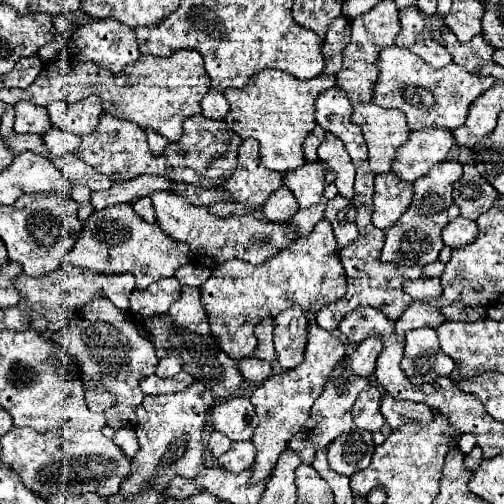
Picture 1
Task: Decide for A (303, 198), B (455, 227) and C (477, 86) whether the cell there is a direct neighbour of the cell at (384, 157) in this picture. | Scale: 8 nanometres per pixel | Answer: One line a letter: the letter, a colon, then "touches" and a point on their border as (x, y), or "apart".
A: apart
B: apart
C: touches (394, 108)

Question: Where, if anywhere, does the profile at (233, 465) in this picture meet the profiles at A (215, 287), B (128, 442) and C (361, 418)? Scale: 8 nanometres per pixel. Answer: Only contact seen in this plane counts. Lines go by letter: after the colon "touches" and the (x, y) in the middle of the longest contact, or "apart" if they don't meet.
A: apart
B: apart
C: apart

